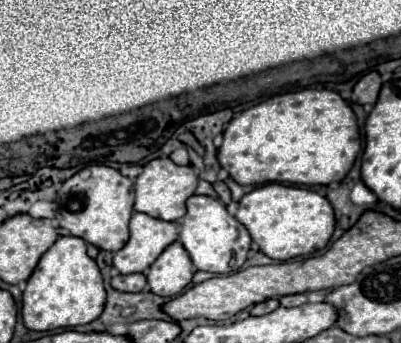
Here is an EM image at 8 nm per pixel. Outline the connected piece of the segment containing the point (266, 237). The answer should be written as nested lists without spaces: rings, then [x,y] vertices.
[[[266,184],[246,194],[238,202],[236,220],[246,226],[252,240],[266,256],[280,262],[298,256],[310,256],[326,248],[336,224],[334,210],[324,196],[308,188],[284,186],[284,184]]]

